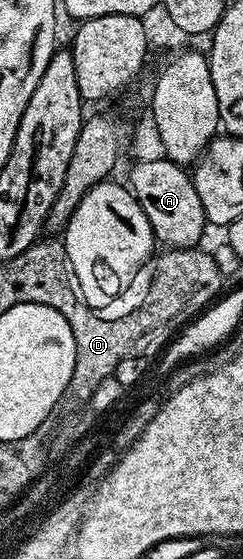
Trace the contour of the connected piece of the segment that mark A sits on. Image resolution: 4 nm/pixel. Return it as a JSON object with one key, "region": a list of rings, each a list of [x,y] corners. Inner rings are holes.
{"region":[[[164,156],[137,162],[129,174],[127,185],[143,208],[158,243],[166,242],[169,248],[193,248],[198,245],[196,242],[207,230],[207,223],[199,192],[195,192],[190,171],[184,165],[170,162]]]}

